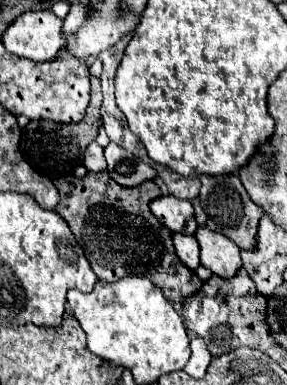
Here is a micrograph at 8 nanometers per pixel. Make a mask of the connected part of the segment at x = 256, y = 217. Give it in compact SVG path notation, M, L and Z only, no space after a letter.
M229 174L229 176L199 176L199 178L203 182L199 200L201 200L203 210L207 212L207 228L219 234L225 234L243 250L253 250L263 210L249 198L239 176Z

